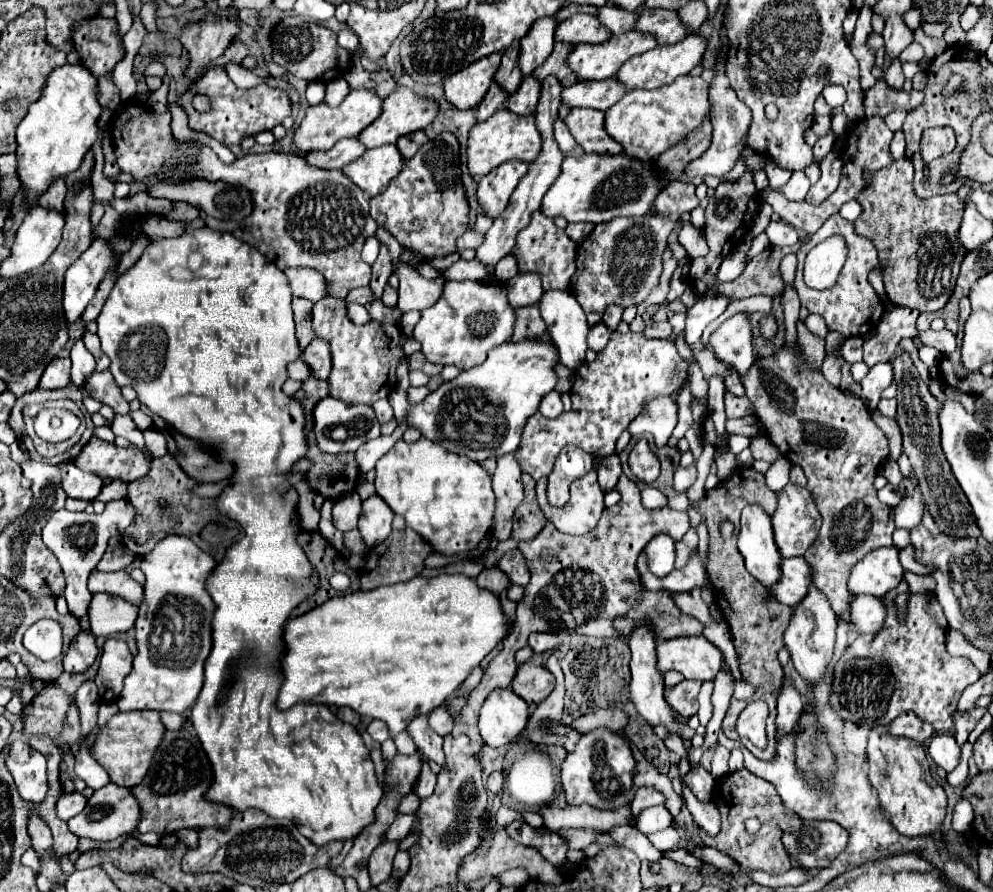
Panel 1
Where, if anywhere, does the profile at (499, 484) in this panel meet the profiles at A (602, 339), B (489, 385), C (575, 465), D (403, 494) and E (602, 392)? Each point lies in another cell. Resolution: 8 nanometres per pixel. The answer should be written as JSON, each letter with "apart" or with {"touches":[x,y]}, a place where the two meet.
{"A":"apart","B":{"touches":[505,454]},"C":"apart","D":{"touches":[494,503]},"E":{"touches":[518,463]}}

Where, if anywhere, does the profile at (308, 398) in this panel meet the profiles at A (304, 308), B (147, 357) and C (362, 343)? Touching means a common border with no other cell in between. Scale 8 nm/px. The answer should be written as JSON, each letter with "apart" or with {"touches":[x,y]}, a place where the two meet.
{"A":"apart","B":{"touches":[301,404]},"C":{"touches":[328,387]}}

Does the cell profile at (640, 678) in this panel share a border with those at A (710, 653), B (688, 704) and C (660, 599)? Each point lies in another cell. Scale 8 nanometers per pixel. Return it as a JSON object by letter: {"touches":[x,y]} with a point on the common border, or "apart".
{"A":{"touches":[656,659]},"B":{"touches":[666,700]},"C":{"touches":[653,633]}}

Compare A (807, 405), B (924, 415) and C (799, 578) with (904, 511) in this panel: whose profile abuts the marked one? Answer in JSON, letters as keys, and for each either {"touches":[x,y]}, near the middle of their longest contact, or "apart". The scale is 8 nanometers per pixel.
{"A":{"touches":[893,518]},"B":{"touches":[921,494]},"C":"apart"}

